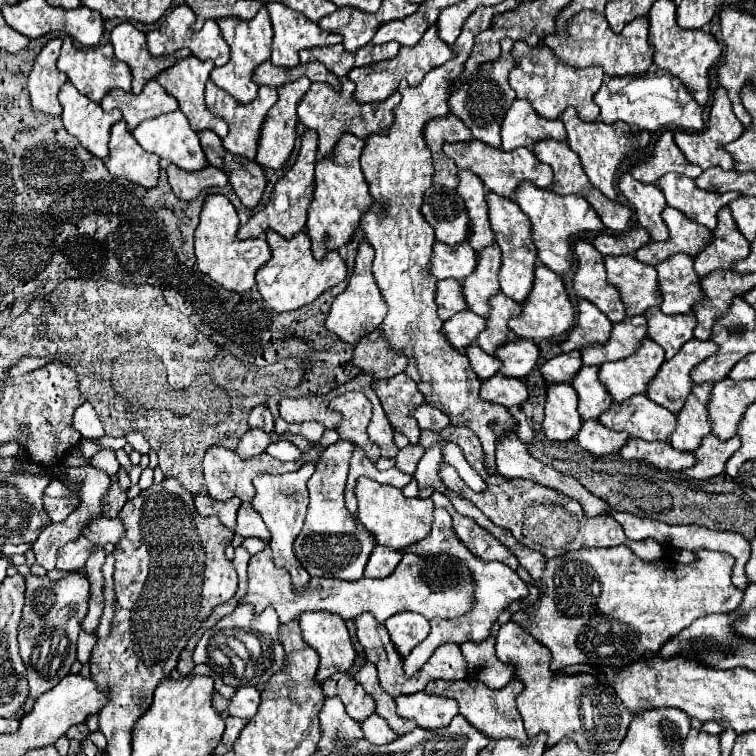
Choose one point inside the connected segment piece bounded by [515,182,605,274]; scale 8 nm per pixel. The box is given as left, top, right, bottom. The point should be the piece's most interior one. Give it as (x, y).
(556, 220)

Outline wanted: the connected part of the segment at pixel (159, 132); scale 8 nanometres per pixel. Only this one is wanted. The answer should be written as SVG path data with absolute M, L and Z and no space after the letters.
M175 110L175 112L163 114L163 116L145 120L143 124L139 124L139 126L133 130L133 136L135 136L135 140L141 144L143 150L157 154L159 158L163 158L163 160L175 164L175 166L181 168L181 170L197 172L197 170L201 170L201 168L207 166L205 154L203 154L203 150L201 150L201 146L199 146L199 136L197 136L197 132L191 130L189 120L185 118L185 114L183 114L181 110Z

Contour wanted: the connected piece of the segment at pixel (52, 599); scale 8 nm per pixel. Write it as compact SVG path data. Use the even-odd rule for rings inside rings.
M27 564L16 565L18 573L25 578L25 606L23 606L23 628L19 628L19 654L27 666L27 682L29 682L29 696L25 702L25 710L31 710L35 700L55 688L63 676L69 674L71 664L77 658L77 634L83 616L87 614L87 590L89 584L83 574L69 574L57 582L51 582L47 576L33 576Z

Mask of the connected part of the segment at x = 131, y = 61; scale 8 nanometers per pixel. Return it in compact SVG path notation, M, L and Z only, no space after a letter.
M123 22L113 28L111 44L115 48L115 56L123 60L133 72L133 94L139 94L145 82L159 76L159 72L171 68L179 60L191 56L189 48L183 48L171 56L151 56L147 50L145 34L139 32L131 22Z

